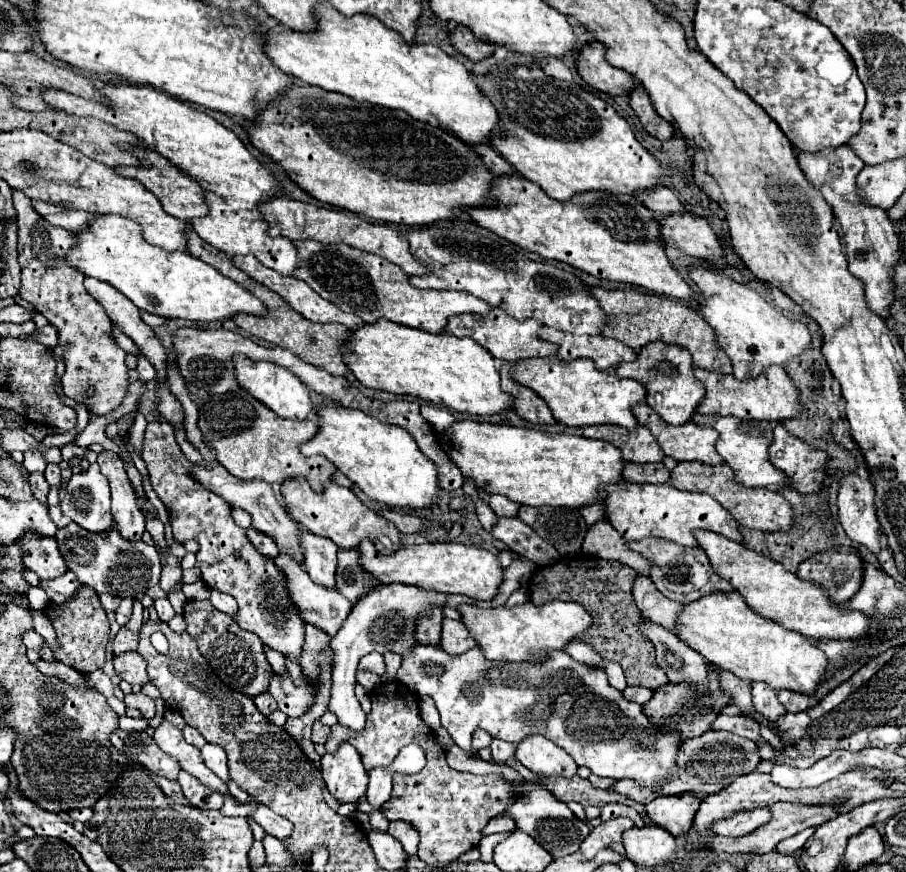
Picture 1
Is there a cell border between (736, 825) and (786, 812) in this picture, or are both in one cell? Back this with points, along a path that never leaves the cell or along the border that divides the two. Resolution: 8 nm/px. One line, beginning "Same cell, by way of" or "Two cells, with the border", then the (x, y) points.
Two cells, with the border (713, 834), (738, 838), (754, 833), (756, 829), (766, 825), (772, 818), (772, 812), (768, 809), (768, 806)

